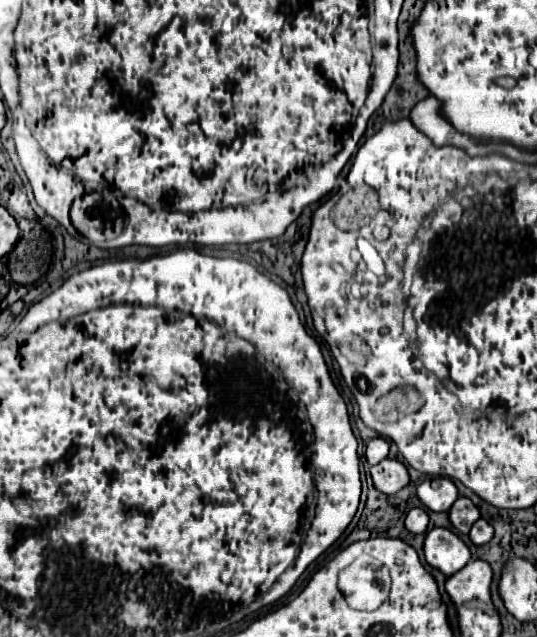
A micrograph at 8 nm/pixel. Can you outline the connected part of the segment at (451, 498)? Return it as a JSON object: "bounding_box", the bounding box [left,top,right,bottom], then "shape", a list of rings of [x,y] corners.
{"bounding_box":[417,478,457,512],"shape":[[[431,478],[417,488],[417,498],[433,512],[449,512],[457,496],[457,488],[449,478]]]}

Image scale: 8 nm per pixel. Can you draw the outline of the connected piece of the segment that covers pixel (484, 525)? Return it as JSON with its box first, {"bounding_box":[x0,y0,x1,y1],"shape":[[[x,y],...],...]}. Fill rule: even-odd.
{"bounding_box":[469,518,493,546],"shape":[[[479,518],[479,520],[473,524],[471,532],[469,532],[469,540],[471,540],[475,546],[481,546],[481,544],[487,544],[491,538],[493,538],[493,528],[489,526],[487,520]]]}

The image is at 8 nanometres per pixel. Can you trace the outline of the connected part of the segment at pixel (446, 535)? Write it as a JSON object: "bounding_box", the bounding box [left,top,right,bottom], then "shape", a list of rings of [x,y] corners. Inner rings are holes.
{"bounding_box":[423,528,471,576],"shape":[[[433,528],[425,536],[423,552],[427,564],[443,572],[445,576],[453,576],[455,572],[459,572],[471,558],[465,542],[447,528]]]}

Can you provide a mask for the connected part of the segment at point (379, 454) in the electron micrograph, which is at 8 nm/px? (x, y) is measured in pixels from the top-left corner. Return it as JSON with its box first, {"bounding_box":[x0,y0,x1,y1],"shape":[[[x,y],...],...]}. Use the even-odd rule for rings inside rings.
{"bounding_box":[365,438,389,466],"shape":[[[373,438],[367,442],[367,450],[365,450],[365,458],[367,462],[373,466],[373,464],[379,464],[381,460],[385,460],[389,454],[389,444],[387,440],[383,438]]]}

